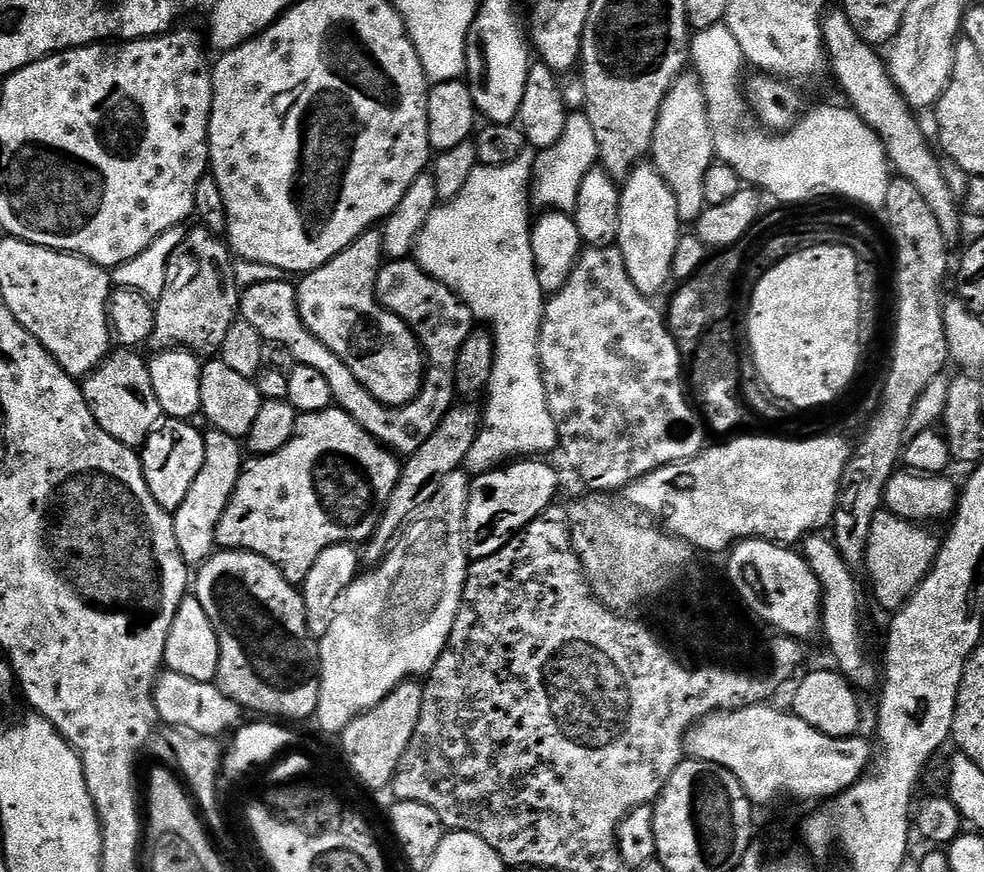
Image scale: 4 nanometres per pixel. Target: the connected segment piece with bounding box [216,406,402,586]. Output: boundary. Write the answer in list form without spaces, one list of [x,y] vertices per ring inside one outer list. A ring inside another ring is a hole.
[[[333,406],[321,412],[305,412],[297,415],[294,434],[290,438],[290,442],[286,442],[286,446],[282,446],[282,450],[278,450],[269,456],[258,456],[249,459],[245,463],[244,468],[240,471],[238,486],[218,522],[216,543],[224,550],[258,554],[262,558],[269,560],[291,584],[303,585],[306,574],[310,574],[310,566],[316,561],[318,554],[322,554],[322,550],[326,550],[335,544],[360,546],[372,537],[384,513],[384,503],[388,501],[390,494],[394,494],[394,486],[398,486],[401,467],[402,464],[398,459],[397,453],[393,452],[391,448],[386,448],[378,443],[369,432],[362,430],[362,426],[358,426],[358,422],[354,422],[352,415],[344,412],[341,408]]]

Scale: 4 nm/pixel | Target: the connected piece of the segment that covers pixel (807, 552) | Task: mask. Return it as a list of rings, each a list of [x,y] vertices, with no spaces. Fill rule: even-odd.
[[[809,535],[803,541],[802,555],[820,583],[820,627],[822,637],[832,647],[832,656],[837,664],[835,667],[857,689],[870,687],[875,680],[877,683],[878,664],[868,657],[868,648],[864,645],[864,628],[860,625],[860,588],[856,585],[856,574],[838,554],[835,544],[827,535]]]

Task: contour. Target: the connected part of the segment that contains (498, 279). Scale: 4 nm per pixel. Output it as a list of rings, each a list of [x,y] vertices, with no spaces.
[[[526,146],[522,154],[518,154],[518,158],[506,166],[477,166],[470,178],[466,178],[466,186],[462,186],[460,193],[453,200],[441,203],[430,214],[430,218],[426,218],[426,226],[422,226],[422,234],[416,239],[414,249],[414,259],[420,268],[456,293],[468,305],[473,317],[492,333],[496,357],[486,389],[488,405],[483,405],[480,432],[474,438],[474,446],[470,446],[470,454],[466,454],[463,463],[463,467],[473,477],[491,472],[513,458],[536,458],[544,454],[540,452],[557,451],[560,442],[550,406],[546,402],[546,386],[540,377],[538,358],[538,334],[542,326],[546,293],[542,286],[538,286],[532,249],[534,220],[528,217],[532,172],[536,169],[537,155],[537,149]]]

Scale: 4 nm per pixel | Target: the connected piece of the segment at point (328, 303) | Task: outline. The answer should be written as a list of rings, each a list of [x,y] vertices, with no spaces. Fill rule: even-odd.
[[[362,233],[346,250],[296,284],[296,305],[306,330],[348,367],[370,395],[390,408],[402,408],[424,384],[426,357],[408,324],[380,302],[378,281],[384,259],[381,233]]]

